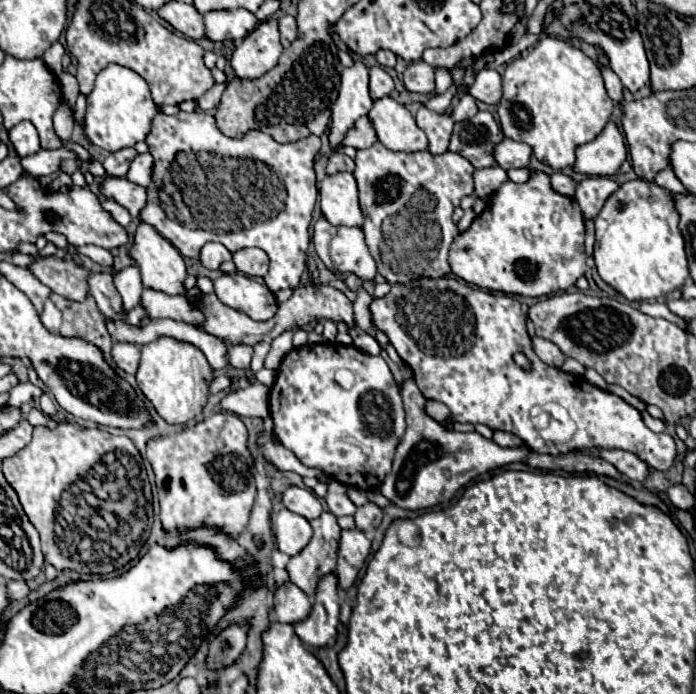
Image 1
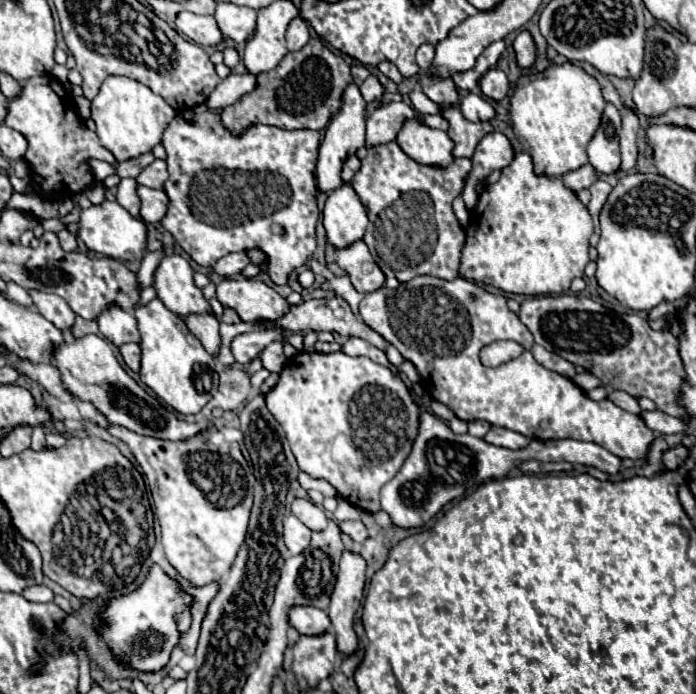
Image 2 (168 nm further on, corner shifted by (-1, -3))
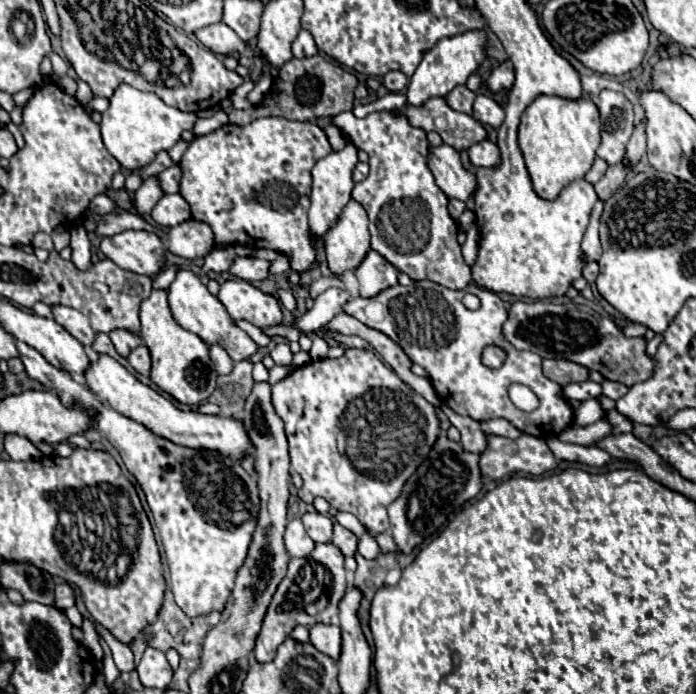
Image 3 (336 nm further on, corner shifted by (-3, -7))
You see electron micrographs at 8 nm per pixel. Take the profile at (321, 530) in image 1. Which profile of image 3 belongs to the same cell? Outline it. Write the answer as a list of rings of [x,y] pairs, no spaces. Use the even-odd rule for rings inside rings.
[[[316,544],[316,552],[308,558],[292,558],[288,562],[288,572],[278,584],[272,602],[262,620],[260,634],[256,636],[256,660],[266,662],[274,658],[276,648],[290,636],[290,632],[298,624],[314,626],[314,624],[332,624],[338,616],[338,604],[346,594],[346,570],[344,556],[334,548],[334,544]],[[320,600],[320,612],[310,614],[308,604]]]

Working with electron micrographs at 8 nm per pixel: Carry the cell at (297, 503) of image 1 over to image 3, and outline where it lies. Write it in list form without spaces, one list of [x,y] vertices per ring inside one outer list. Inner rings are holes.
[[[310,512],[310,514],[302,516],[302,522],[304,522],[304,528],[314,542],[330,542],[332,540],[332,520],[330,520],[330,516]]]

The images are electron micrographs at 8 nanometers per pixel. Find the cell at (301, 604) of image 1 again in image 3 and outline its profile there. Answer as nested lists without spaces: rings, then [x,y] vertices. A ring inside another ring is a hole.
[[[316,624],[310,628],[310,642],[324,654],[328,654],[332,660],[338,662],[340,650],[342,650],[342,638],[340,628],[334,624]]]

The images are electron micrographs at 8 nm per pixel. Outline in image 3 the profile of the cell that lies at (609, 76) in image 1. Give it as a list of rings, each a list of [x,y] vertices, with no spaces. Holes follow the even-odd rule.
[[[624,164],[610,166],[608,172],[604,174],[604,178],[602,178],[600,182],[594,184],[594,190],[596,190],[598,198],[606,202],[606,200],[608,200],[608,198],[610,198],[610,196],[612,196],[612,194],[622,186],[622,184],[624,184],[628,172],[630,172],[630,168],[626,168]]]

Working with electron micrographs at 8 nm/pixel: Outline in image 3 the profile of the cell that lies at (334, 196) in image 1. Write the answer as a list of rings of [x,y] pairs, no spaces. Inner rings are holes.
[[[356,200],[346,204],[340,222],[326,234],[324,248],[328,268],[334,276],[342,276],[362,264],[366,252],[370,250],[370,234],[366,210]]]

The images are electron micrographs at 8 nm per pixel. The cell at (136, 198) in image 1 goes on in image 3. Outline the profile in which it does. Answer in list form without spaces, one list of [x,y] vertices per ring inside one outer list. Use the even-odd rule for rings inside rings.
[[[164,194],[160,198],[160,202],[154,206],[152,210],[152,220],[164,228],[172,228],[172,226],[178,226],[186,220],[192,218],[190,214],[190,206],[188,202],[180,196],[180,194]]]

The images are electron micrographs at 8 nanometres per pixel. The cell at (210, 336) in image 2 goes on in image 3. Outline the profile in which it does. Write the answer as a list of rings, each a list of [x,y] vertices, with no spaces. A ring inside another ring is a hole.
[[[216,344],[216,346],[210,346],[210,358],[212,358],[214,368],[216,368],[216,372],[218,372],[220,376],[232,372],[234,362],[232,362],[232,358],[226,354],[226,350],[224,350],[222,346],[218,346],[218,344]]]

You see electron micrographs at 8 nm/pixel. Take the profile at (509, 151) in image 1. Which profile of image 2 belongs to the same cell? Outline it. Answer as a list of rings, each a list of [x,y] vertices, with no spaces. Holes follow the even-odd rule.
[[[492,132],[478,144],[476,156],[472,156],[472,176],[462,194],[468,210],[476,206],[476,194],[474,194],[476,180],[488,176],[492,170],[506,168],[512,160],[514,160],[514,148],[504,134]]]

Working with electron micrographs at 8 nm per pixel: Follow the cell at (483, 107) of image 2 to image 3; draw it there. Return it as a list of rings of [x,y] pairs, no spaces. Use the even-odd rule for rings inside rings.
[[[477,96],[474,102],[474,118],[484,125],[499,128],[505,119],[504,109],[490,96]]]

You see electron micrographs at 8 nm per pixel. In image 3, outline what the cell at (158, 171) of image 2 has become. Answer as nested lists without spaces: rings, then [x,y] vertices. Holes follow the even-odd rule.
[[[174,164],[174,166],[166,168],[164,172],[160,172],[158,180],[160,180],[160,186],[162,186],[164,194],[176,194],[178,186],[180,186],[180,178],[182,178],[180,164]]]

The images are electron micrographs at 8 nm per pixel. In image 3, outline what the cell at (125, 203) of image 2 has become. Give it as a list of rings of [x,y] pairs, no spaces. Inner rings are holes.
[[[150,176],[144,180],[144,184],[140,186],[140,190],[134,192],[134,206],[136,206],[136,212],[140,216],[144,214],[150,214],[150,210],[156,206],[156,202],[164,196],[162,188],[160,188],[160,182],[158,182],[158,176]]]

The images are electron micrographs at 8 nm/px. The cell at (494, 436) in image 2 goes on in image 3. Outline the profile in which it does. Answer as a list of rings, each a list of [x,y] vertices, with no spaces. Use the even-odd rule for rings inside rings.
[[[442,404],[440,410],[448,416],[448,420],[458,428],[460,432],[460,444],[464,448],[464,452],[482,452],[482,448],[486,448],[486,436],[480,428],[480,424],[476,420],[472,420],[470,416],[460,416],[456,414],[448,404]]]

